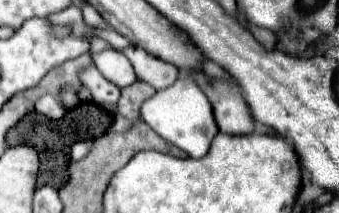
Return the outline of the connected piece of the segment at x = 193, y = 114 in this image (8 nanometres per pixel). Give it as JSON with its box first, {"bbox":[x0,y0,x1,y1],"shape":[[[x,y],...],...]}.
{"bbox":[141,76,219,158],"shape":[[[189,76],[177,78],[169,88],[159,90],[153,98],[149,98],[141,106],[141,120],[145,120],[161,138],[187,152],[191,158],[205,156],[213,136],[219,132],[207,96],[201,88],[197,88],[195,80],[189,80]]]}

